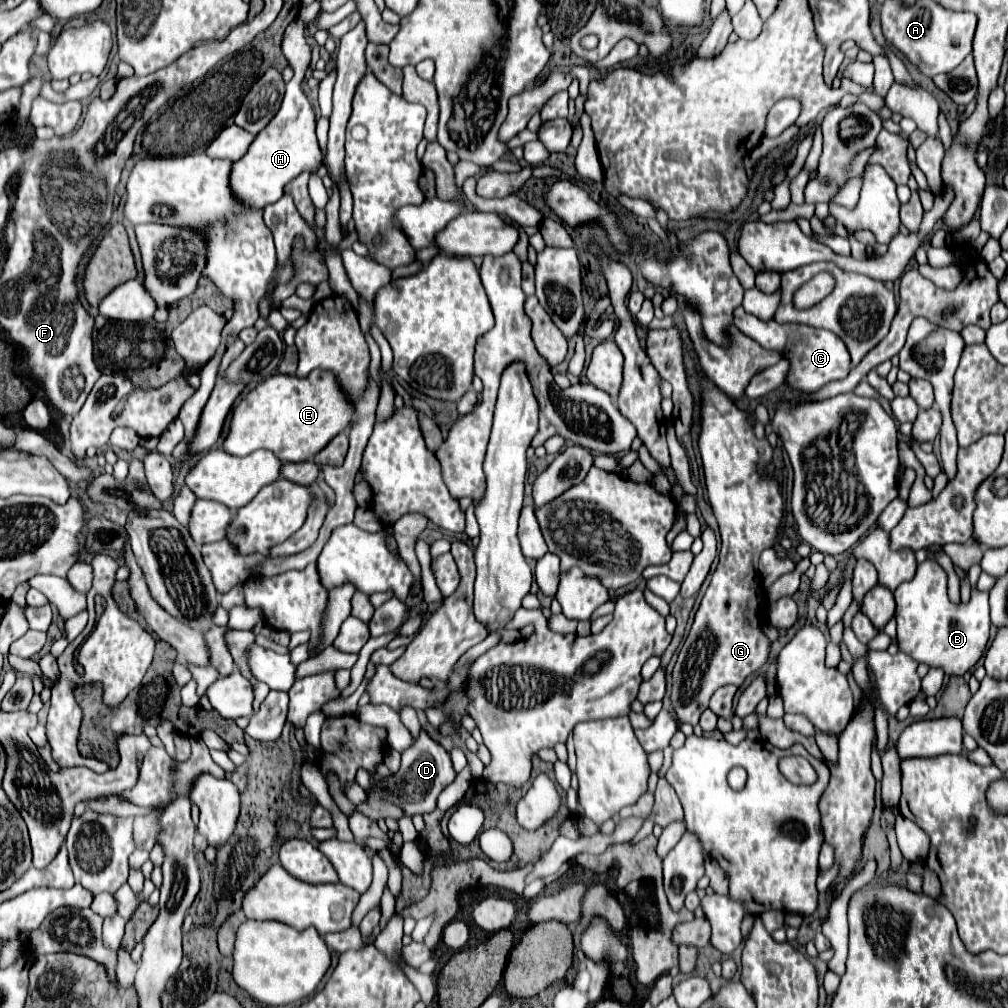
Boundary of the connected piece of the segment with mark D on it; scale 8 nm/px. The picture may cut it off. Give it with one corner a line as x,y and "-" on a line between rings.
421,731
419,739
401,755
401,767
395,775
389,775
387,779
373,781
371,791
367,791
367,801
355,807
355,813
363,813
371,821
385,821
387,817
393,817
399,821
401,817
413,817
413,815
425,815
433,813
437,809
437,797
441,791
453,783
455,771
451,765
449,753
435,743
425,731

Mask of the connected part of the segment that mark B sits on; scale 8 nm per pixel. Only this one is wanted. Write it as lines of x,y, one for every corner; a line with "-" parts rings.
923,561
917,567
915,577
895,589
899,649
915,657
919,663
943,667
947,675
963,675
969,679
969,669
983,655
983,649
989,641
991,626
989,593
976,588
981,572
979,564
973,565
968,571
971,601
967,605
953,605
947,594
948,577
943,567
935,561

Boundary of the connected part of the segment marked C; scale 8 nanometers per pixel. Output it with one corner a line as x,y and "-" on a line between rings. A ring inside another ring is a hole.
743,307
735,309
733,321
741,333
745,333
751,339
755,339
757,343
761,343
761,347
779,349
783,353
783,357
787,357
791,361
791,373
789,373
787,385
795,391
815,393
829,381
845,379
851,371
849,351
847,351
845,343
841,341
841,337
837,337
833,331
809,327
803,323
777,323
773,319
763,321
763,319
757,319
755,315
745,313

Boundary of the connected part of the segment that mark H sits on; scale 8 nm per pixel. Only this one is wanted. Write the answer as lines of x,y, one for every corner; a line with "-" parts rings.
291,79
287,83
287,93
283,97
279,113
255,137
253,145
249,147
249,153
233,163
233,193
237,193
237,197
241,197
241,201
245,201
247,205
265,207
269,203
279,201
281,189
297,175
301,175
303,171
317,171
323,165
323,151
319,147
315,127
317,117
309,99
301,91
301,79

